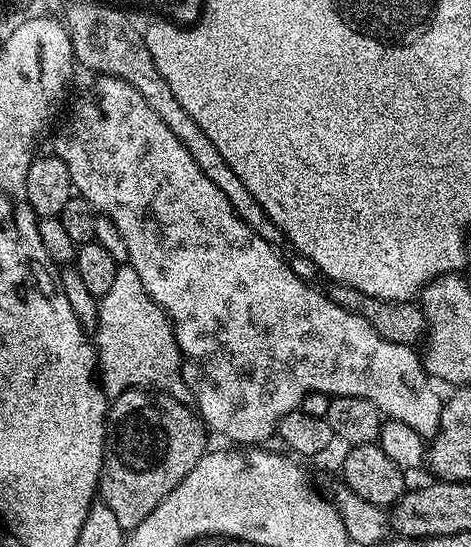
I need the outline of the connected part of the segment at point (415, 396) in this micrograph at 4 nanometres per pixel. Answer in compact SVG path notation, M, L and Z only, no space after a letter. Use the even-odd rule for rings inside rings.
M97 75L93 80L96 81L77 98L72 113L65 118L64 125L57 130L56 141L53 142L51 151L58 158L62 158L62 162L66 162L66 170L70 170L72 187L78 195L99 215L108 216L110 222L118 226L118 234L122 234L122 242L126 242L127 263L134 270L138 270L138 278L142 278L142 286L146 286L146 294L150 294L150 298L158 302L160 309L171 320L176 341L180 347L180 357L184 359L184 380L188 383L188 389L192 391L191 403L200 419L204 421L207 431L225 436L228 439L225 441L236 446L263 445L268 442L264 440L270 439L271 436L273 439L277 435L282 418L286 418L286 414L297 411L307 395L312 392L321 392L329 398L333 396L366 398L366 402L373 404L387 419L397 420L410 426L410 430L414 430L422 437L435 436L440 428L442 396L432 389L433 381L424 371L424 361L418 355L417 349L406 344L387 341L378 334L377 330L374 330L373 326L370 326L366 318L358 314L350 314L350 310L342 310L342 306L338 306L331 295L324 293L323 296L318 289L311 288L276 253L279 251L273 245L262 242L262 238L258 238L258 234L254 234L254 230L250 230L250 226L246 226L246 222L238 218L226 194L222 194L222 190L218 190L218 186L214 186L214 182L210 182L210 178L206 178L206 174L198 170L198 162L190 158L190 150L186 150L186 146L182 146L182 142L174 138L170 126L166 126L166 122L162 122L162 118L154 114L150 102L146 102L146 98L142 98L142 94L138 94L138 90L130 86L130 82L122 78L101 75Z

